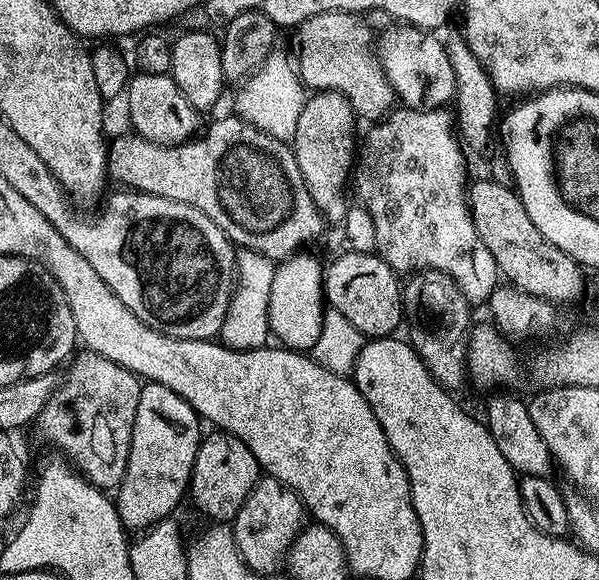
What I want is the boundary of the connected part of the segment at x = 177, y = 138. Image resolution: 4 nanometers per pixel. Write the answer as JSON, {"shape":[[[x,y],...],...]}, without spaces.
{"shape":[[[139,72],[132,75],[127,82],[125,101],[127,112],[131,115],[131,124],[138,135],[163,148],[184,144],[200,131],[201,114],[189,106],[189,98],[177,90],[177,82],[168,73],[153,74]]]}

